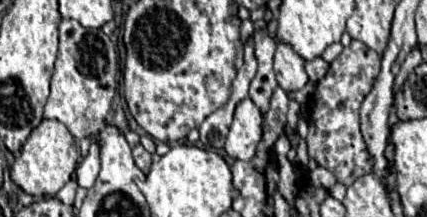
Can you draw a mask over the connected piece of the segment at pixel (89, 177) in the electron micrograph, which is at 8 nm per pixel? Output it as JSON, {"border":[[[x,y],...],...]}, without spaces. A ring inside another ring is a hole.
{"border":[[[92,139],[88,157],[76,169],[78,185],[90,189],[98,177],[98,171],[100,171],[100,143],[98,143],[98,139]]]}

